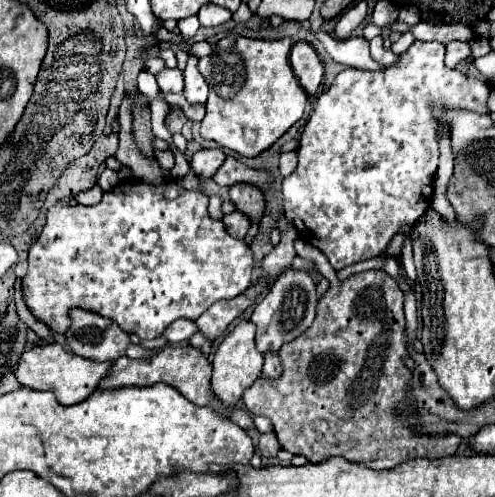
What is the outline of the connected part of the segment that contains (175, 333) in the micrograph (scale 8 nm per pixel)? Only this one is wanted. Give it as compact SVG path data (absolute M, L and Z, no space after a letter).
M177 319L175 323L171 323L171 327L167 327L167 331L163 333L167 337L169 343L181 343L187 341L193 333L197 333L197 325L191 319Z

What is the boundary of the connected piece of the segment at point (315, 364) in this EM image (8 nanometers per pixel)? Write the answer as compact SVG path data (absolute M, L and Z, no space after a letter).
M297 239L295 249L299 257L315 261L317 271L329 281L329 289L317 303L313 325L295 341L281 347L279 357L283 361L283 375L273 381L259 377L253 387L245 391L243 403L247 405L249 413L265 415L273 423L273 431L283 449L317 463L323 457L327 459L339 455L347 461L355 461L371 469L389 469L417 457L435 461L455 455L461 437L433 437L413 433L403 425L403 419L399 419L399 413L395 411L397 403L405 397L411 379L411 371L403 363L409 353L405 347L403 291L399 289L397 281L381 269L363 271L347 277L345 281L339 281L337 271L331 267L329 259L313 245Z

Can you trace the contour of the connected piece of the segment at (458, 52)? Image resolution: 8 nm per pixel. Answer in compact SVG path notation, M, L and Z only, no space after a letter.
M453 41L447 45L447 55L445 55L445 65L449 69L453 69L461 59L469 59L471 57L471 47L469 43L461 43L461 41Z

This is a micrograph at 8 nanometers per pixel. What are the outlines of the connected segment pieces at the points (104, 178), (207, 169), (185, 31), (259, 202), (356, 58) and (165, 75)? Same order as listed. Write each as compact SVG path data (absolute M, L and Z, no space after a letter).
M106 168L98 179L98 185L104 192L110 191L119 184L120 180L116 171Z
M201 149L191 159L191 171L199 177L209 179L215 175L215 171L223 165L225 159L227 155L221 149Z
M191 15L187 19L179 19L177 27L179 27L180 34L185 39L192 38L196 35L197 29L200 28L199 19L197 19L197 15Z
M239 183L229 189L229 195L231 195L231 201L235 203L235 209L247 215L251 223L261 221L265 213L265 195L259 189Z
M319 31L317 37L325 45L325 49L331 53L331 57L335 57L335 61L339 61L339 63L343 63L347 67L373 69L373 71L381 71L381 69L386 67L371 59L371 55L369 55L369 41L367 39L351 37L347 41L339 41L339 39L331 37L331 35L325 35L323 31Z
M163 69L161 75L157 75L157 83L165 93L181 93L183 73L179 69Z

